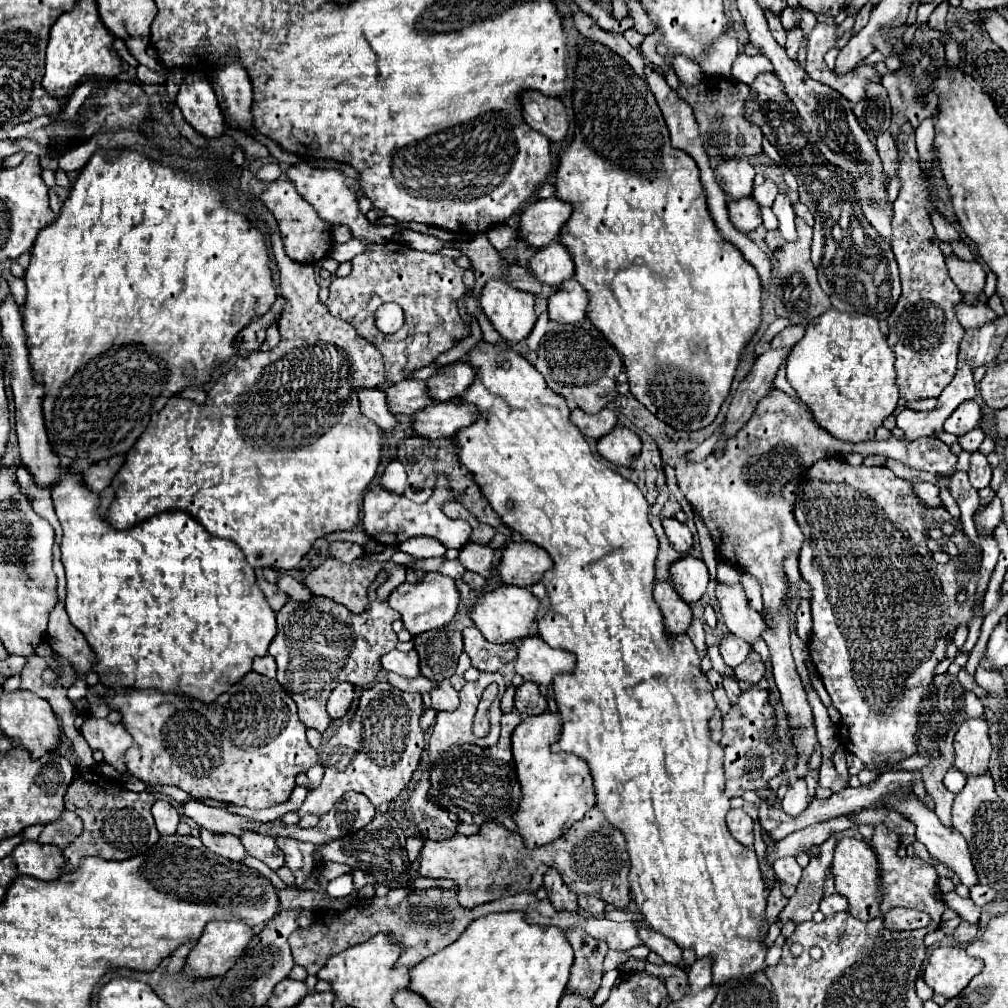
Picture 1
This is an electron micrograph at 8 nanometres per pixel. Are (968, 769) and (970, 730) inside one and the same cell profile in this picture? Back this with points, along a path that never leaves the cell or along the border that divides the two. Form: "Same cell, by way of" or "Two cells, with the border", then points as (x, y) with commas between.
Same cell, by way of (967, 750)

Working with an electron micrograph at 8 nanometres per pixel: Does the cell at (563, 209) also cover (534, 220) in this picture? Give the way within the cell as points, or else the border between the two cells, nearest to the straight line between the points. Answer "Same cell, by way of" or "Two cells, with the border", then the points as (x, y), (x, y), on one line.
Same cell, by way of (549, 217)

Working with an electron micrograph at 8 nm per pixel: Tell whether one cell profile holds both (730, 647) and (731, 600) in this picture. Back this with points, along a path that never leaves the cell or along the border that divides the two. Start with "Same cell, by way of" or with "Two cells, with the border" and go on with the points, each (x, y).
Two cells, with the border (729, 632), (731, 632), (733, 635), (736, 635), (738, 638), (744, 639), (747, 643), (749, 643), (749, 645), (752, 645)

